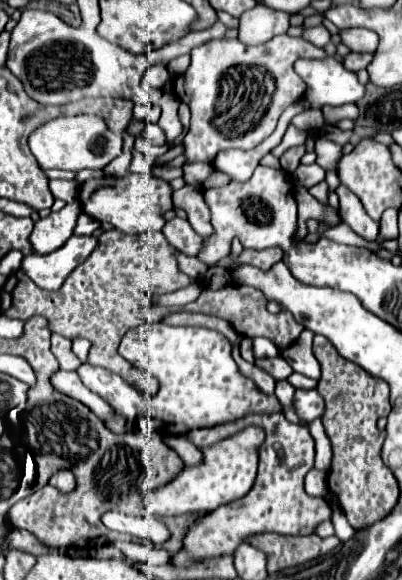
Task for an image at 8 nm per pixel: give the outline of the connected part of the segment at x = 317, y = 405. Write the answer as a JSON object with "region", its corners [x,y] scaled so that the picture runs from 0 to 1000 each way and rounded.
{"region":[[[734,672],[729,703],[739,717],[759,728],[774,728],[803,714],[803,686],[789,672]]]}

